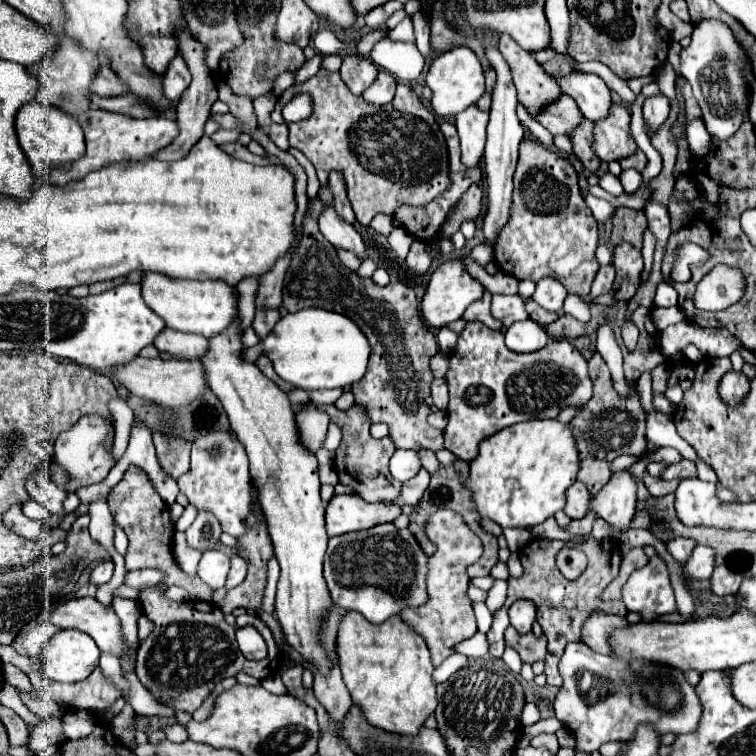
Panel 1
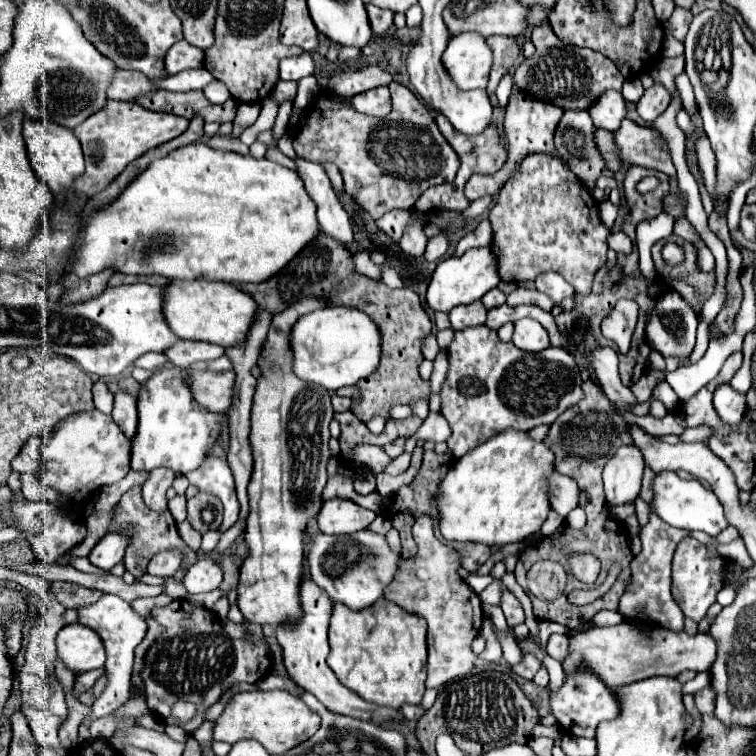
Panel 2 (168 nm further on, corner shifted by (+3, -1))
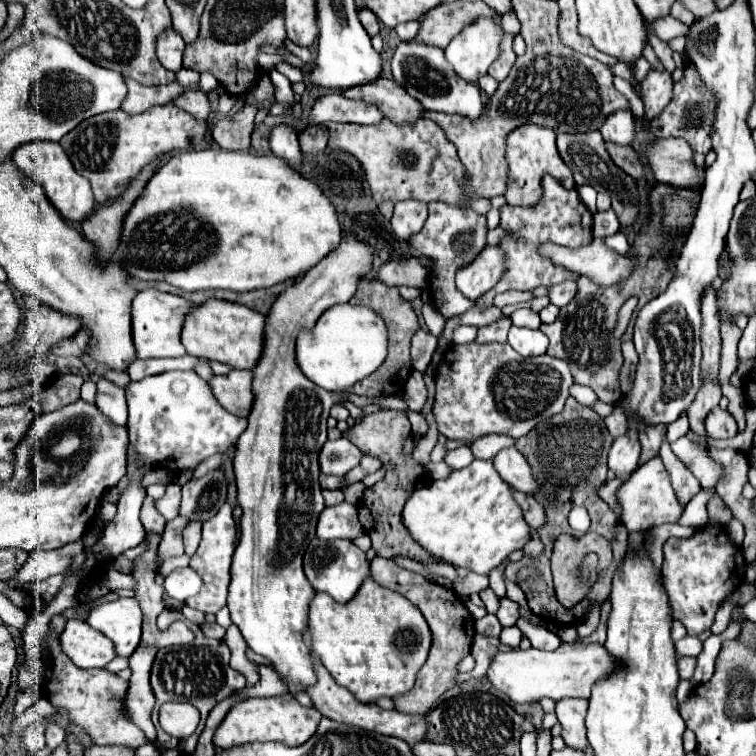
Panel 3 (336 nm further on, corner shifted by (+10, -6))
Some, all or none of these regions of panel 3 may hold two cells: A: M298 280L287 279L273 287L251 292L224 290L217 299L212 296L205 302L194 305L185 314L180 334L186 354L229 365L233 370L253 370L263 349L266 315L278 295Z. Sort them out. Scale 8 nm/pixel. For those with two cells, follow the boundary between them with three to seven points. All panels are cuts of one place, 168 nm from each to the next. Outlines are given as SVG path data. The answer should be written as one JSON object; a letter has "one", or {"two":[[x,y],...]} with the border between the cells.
{"A":{"two":[[220,295],[223,299],[244,304],[265,316]]}}

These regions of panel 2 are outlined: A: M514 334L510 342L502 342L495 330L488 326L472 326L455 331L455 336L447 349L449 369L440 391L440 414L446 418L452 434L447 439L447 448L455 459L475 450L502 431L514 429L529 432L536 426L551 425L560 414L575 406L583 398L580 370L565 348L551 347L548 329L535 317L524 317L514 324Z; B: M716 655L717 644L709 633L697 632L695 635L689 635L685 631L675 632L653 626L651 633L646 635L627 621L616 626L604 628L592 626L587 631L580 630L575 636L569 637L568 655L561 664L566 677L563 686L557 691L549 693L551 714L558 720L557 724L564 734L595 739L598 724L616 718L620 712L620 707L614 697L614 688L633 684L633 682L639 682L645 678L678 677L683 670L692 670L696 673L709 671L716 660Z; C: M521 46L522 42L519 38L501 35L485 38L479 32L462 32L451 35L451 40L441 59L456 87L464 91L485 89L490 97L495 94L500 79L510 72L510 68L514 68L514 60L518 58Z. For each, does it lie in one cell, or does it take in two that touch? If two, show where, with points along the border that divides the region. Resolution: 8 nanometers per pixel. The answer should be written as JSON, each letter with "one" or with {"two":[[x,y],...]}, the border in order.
{"A":{"two":[[510,341],[525,351],[535,352],[545,347],[550,347]]},"B":{"two":[[566,677],[574,670],[584,667],[590,670],[605,685],[613,688]]},"C":{"two":[[487,38],[487,45],[492,52],[492,62],[486,88]]}}

